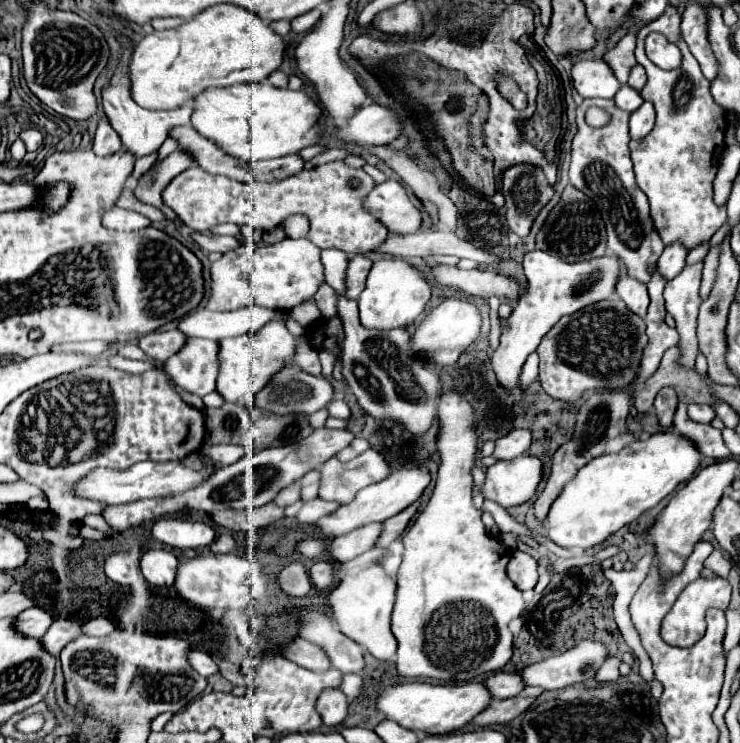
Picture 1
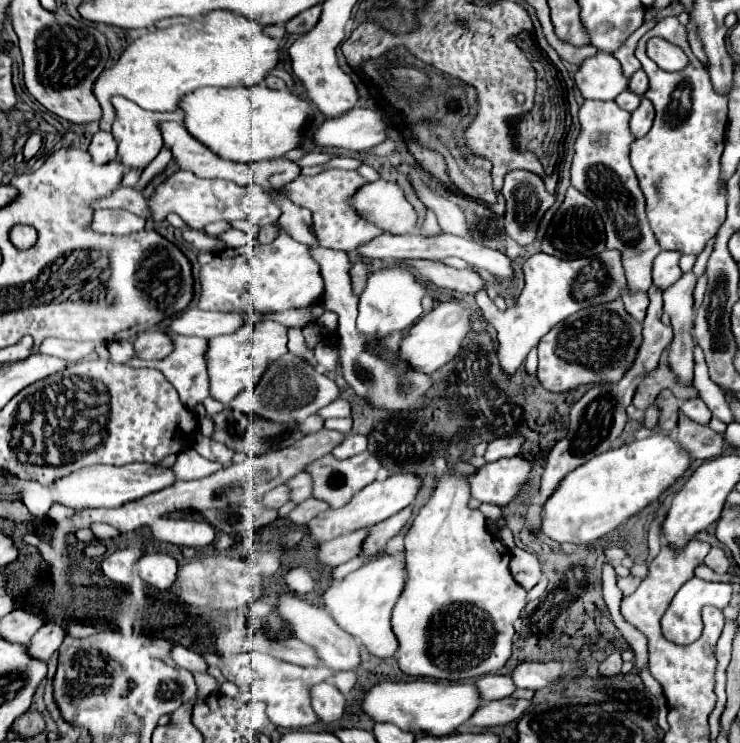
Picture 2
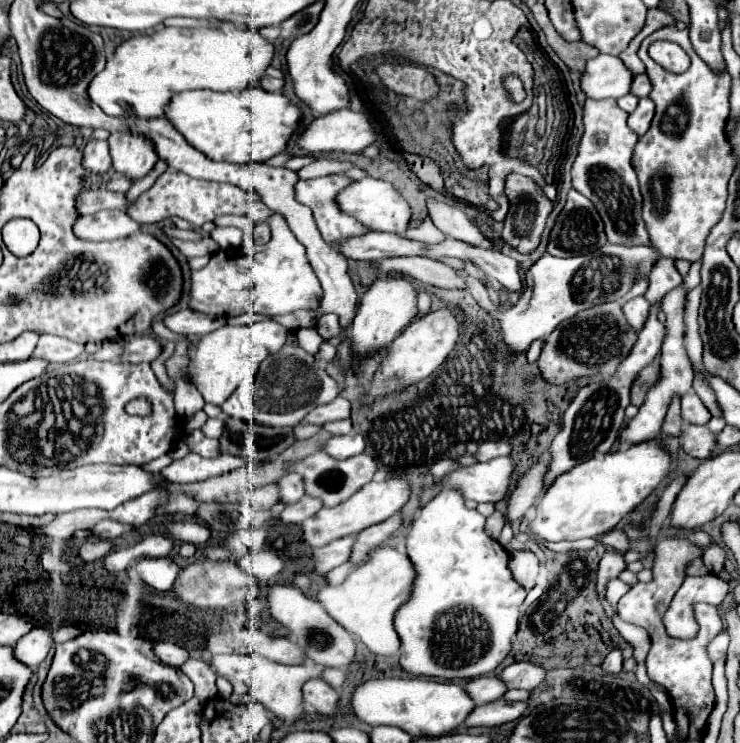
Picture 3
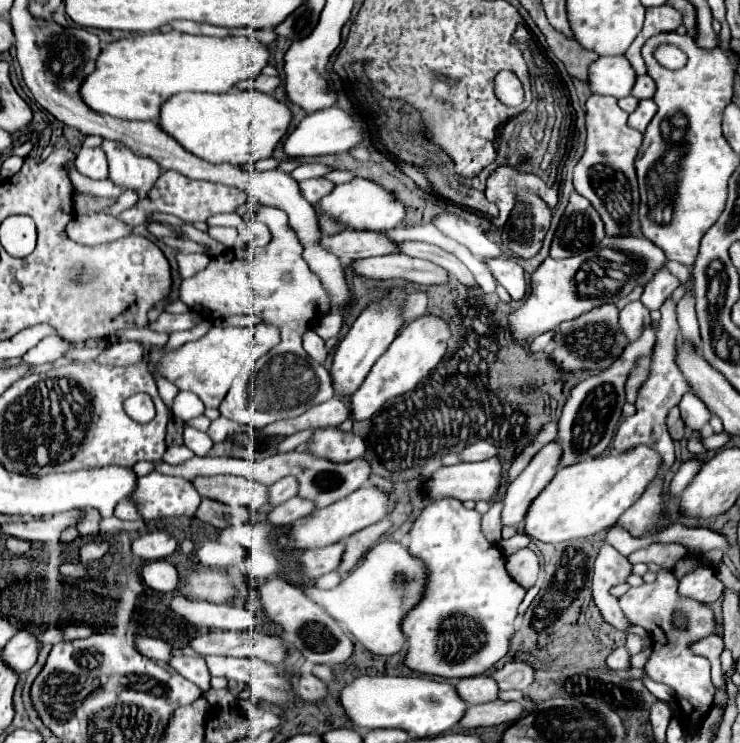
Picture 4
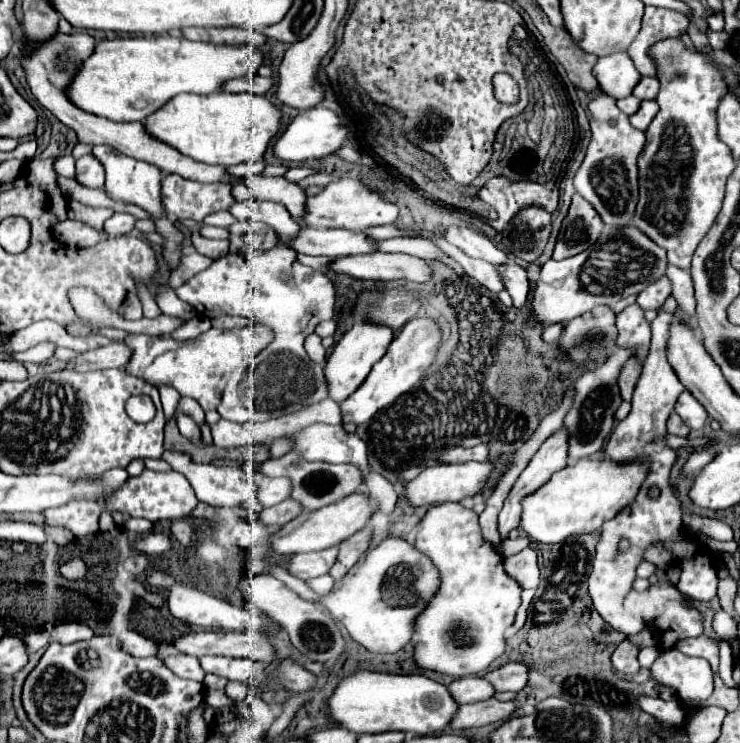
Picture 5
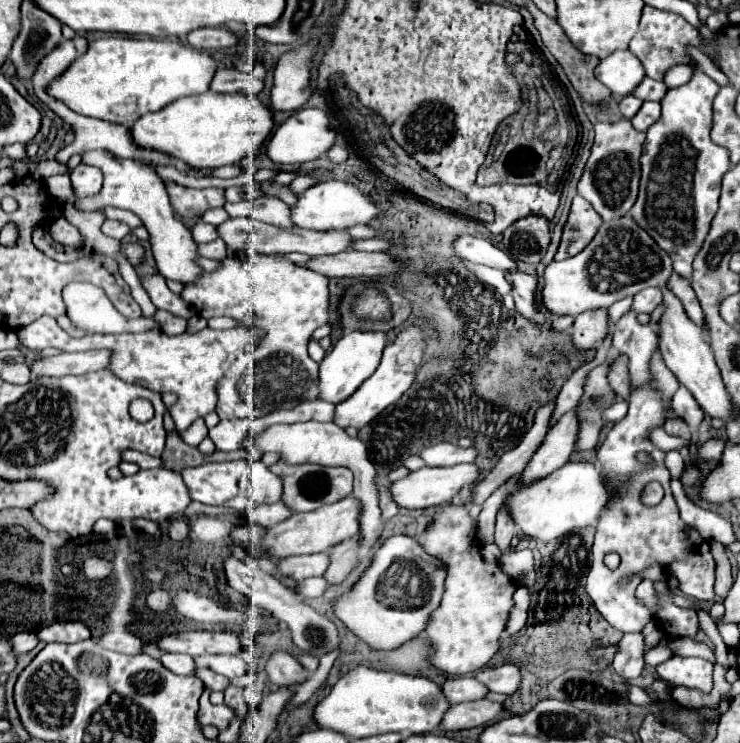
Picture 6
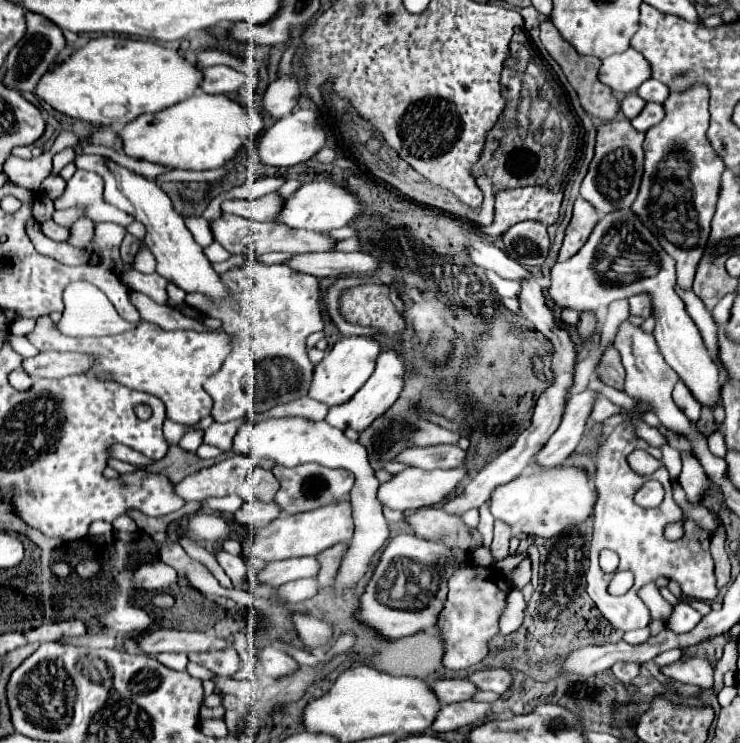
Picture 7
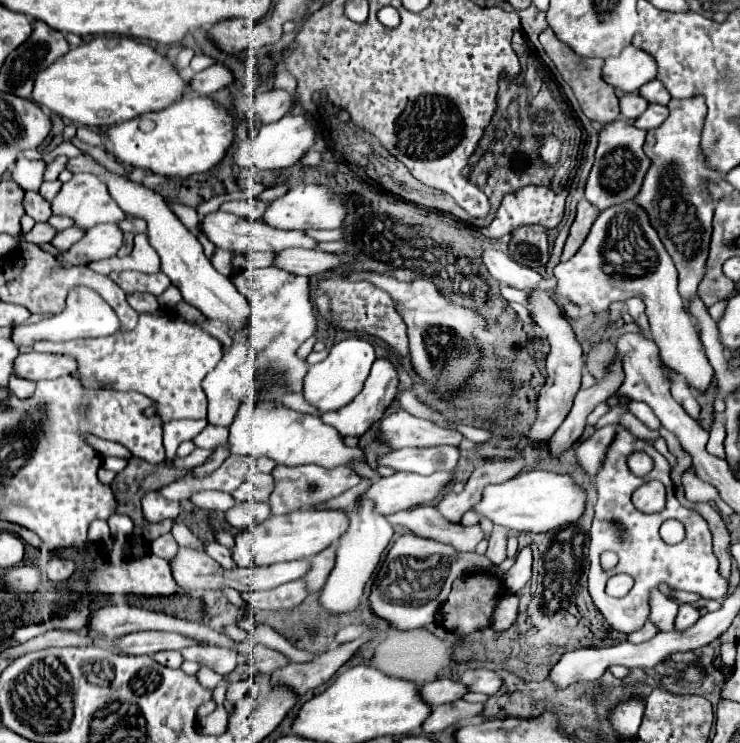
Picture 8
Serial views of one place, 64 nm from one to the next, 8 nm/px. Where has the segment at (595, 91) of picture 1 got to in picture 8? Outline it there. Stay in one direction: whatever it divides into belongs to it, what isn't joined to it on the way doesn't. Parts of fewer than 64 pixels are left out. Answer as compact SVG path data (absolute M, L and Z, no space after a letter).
M634 46L622 50L622 54L606 58L602 78L620 92L636 92L642 84L656 78L656 62Z

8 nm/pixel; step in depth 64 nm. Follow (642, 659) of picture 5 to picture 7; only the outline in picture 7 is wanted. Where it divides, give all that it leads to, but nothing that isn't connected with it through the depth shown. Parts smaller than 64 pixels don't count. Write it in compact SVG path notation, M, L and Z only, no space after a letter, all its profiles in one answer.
M673 649L673 650L674 651L671 653L669 650L669 651L659 654L653 659L653 662L659 666L665 666L681 659L681 657L683 656L683 652L679 649Z

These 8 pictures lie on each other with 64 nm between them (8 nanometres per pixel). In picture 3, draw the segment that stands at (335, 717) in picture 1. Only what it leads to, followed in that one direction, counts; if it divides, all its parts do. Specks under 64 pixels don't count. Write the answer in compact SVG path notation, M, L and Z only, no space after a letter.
M320 678L310 680L310 684L304 684L304 700L322 716L336 716L340 710L338 692Z

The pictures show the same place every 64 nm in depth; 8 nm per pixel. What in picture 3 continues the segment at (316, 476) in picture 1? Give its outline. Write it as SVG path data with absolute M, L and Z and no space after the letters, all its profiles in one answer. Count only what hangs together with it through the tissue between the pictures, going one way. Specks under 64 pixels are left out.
M288 474L284 480L280 480L280 502L282 504L294 504L304 496L304 480L300 474Z

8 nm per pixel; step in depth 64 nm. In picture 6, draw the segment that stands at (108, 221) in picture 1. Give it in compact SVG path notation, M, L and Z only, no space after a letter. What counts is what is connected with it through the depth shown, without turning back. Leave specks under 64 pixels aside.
M60 218L60 220L56 220L56 222L50 222L50 224L48 224L48 234L50 234L56 242L60 242L60 244L64 244L64 246L72 246L72 248L84 246L84 238L82 238L80 230L78 230L76 226L72 226L72 224L70 224L68 220L64 220L64 218Z

